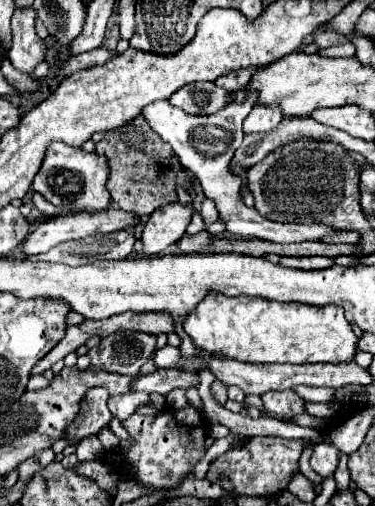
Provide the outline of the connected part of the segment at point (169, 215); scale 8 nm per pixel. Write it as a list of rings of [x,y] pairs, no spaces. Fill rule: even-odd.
[[[170,203],[156,209],[148,217],[148,227],[144,227],[142,243],[146,255],[158,255],[172,243],[176,243],[192,219],[192,205]]]

